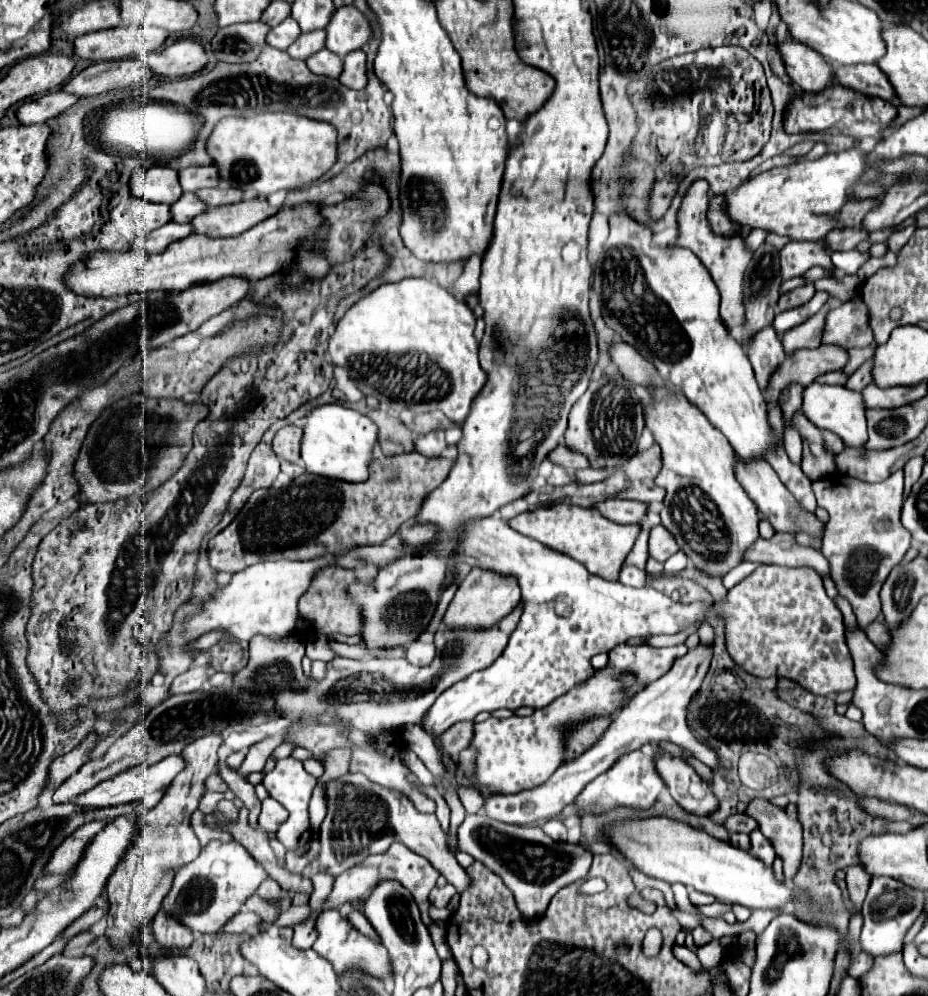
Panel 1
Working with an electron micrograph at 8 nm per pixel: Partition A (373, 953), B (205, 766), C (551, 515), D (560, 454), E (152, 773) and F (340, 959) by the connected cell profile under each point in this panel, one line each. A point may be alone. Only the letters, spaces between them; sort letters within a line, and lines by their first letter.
A F
B
C
D
E

